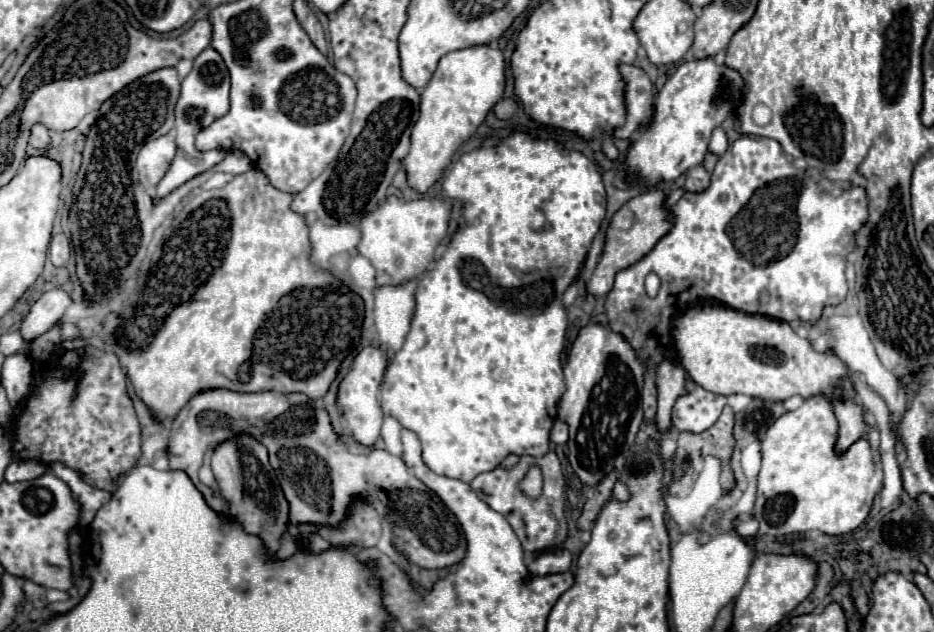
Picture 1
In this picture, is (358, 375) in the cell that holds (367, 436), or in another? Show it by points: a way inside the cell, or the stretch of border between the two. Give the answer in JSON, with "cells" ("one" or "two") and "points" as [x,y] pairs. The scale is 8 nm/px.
{"cells":"one","points":[[364,406]]}

